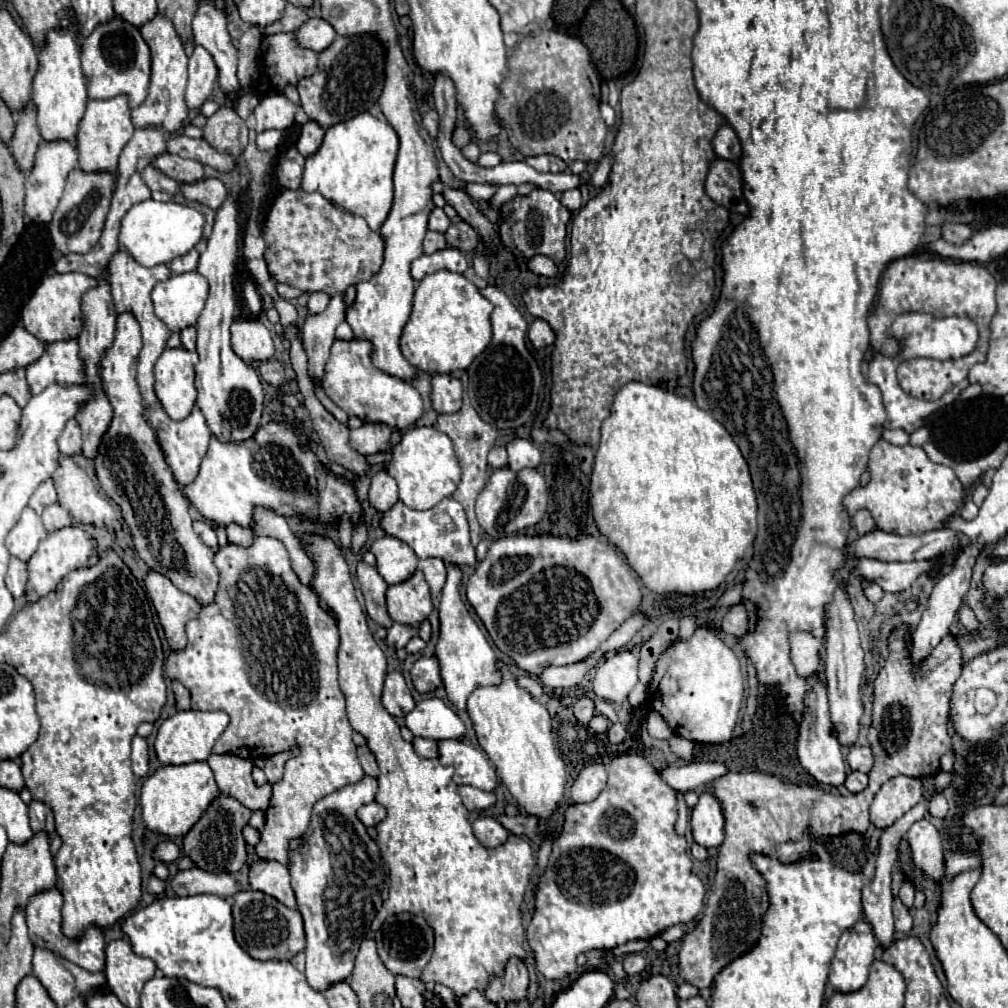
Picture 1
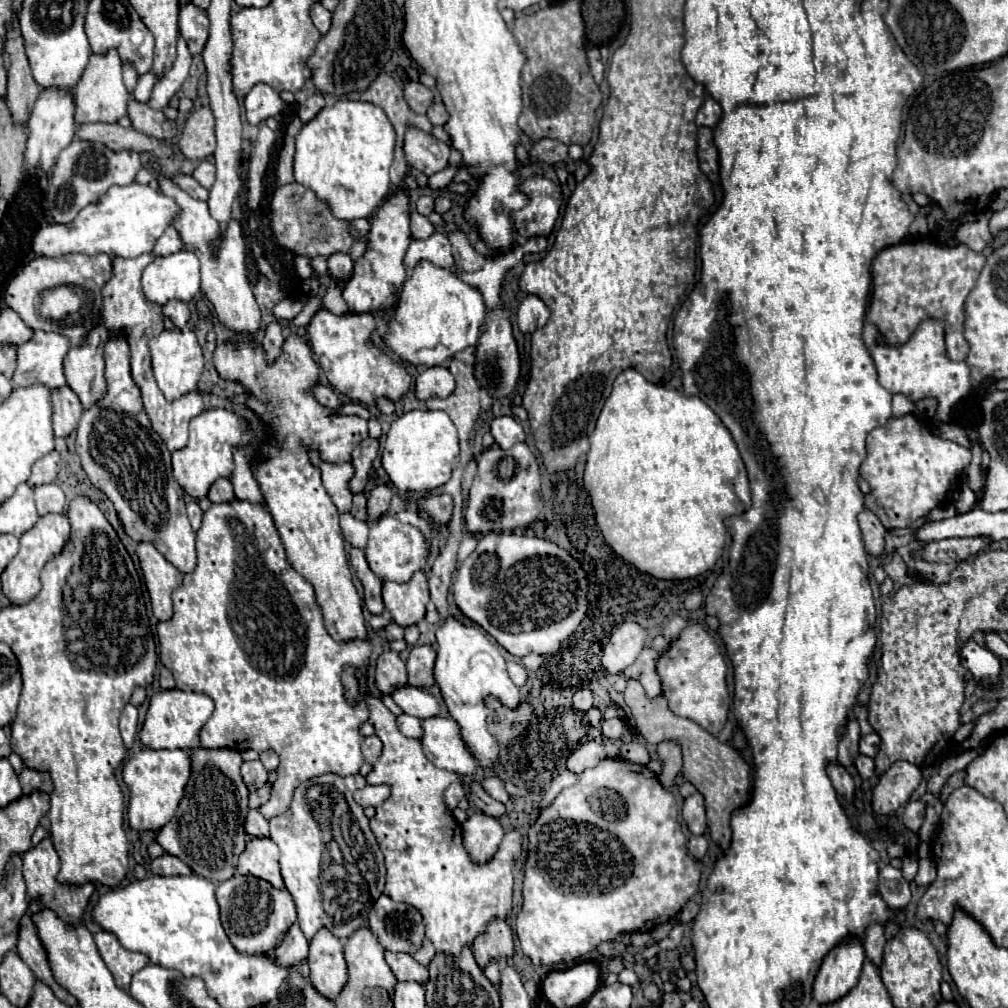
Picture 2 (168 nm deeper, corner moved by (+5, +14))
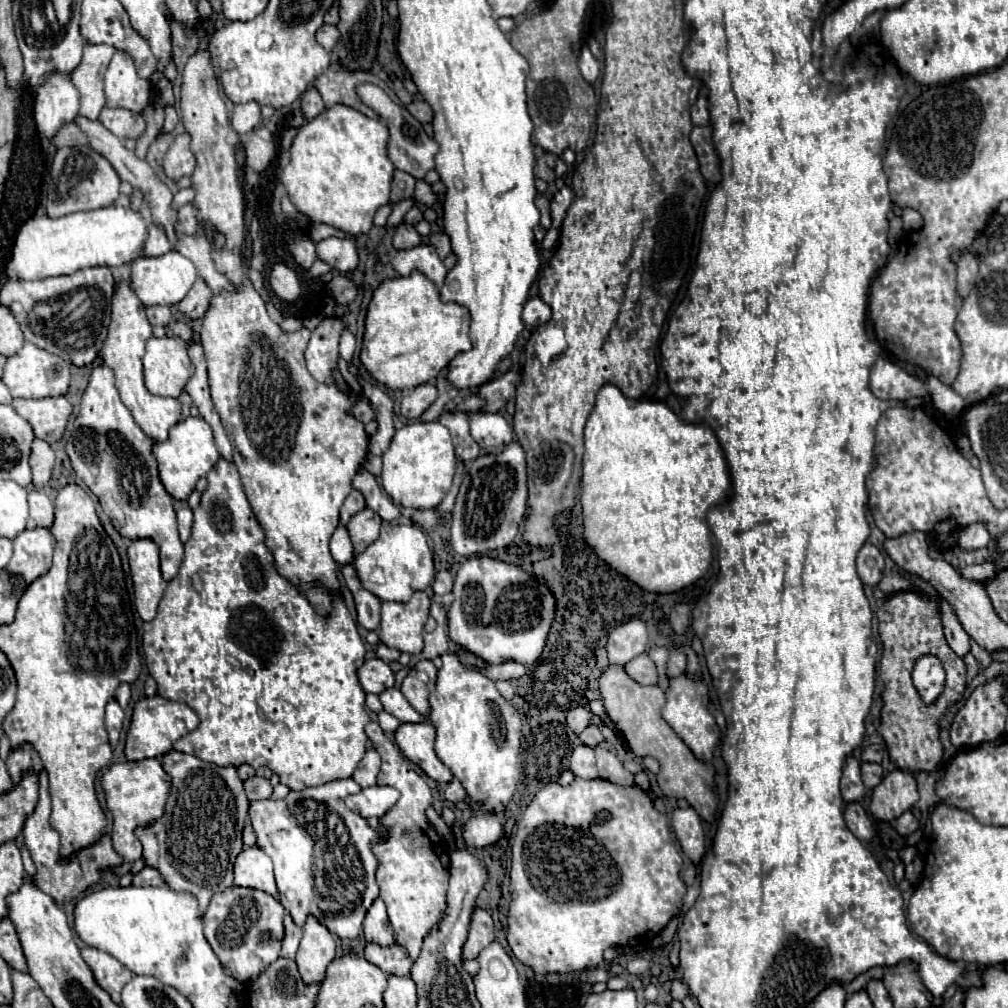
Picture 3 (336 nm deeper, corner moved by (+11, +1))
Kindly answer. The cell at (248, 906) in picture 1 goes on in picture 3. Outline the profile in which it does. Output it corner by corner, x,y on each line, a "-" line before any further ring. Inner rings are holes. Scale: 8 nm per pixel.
229,887
211,899
203,915
205,939
221,961
223,971
229,977
249,985
261,975
265,967
269,967
279,957
283,939
283,917
285,909
273,895
257,889

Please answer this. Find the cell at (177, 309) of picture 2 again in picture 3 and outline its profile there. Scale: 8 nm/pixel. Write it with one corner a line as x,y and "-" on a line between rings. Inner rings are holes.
153,305
153,307
145,307
147,319
151,325
167,325
171,321
171,311
169,307
161,307
161,305

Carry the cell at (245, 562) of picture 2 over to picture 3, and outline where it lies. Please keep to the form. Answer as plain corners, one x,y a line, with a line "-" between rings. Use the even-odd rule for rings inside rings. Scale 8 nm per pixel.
219,457
217,465
213,471
207,473
207,489
201,495
201,503
197,509
193,509
193,527
191,527
191,537
185,543
185,555
179,567
179,573
175,579
167,583
167,589
159,601
157,617
149,623
143,623
143,651
145,651
145,663
151,673
151,677
157,681
157,693
165,699
171,701
181,701
189,705
197,717
199,717
199,727
187,735
183,735
179,741
173,743
173,751
181,753
193,753
201,757
203,761
215,763
219,767
239,767
243,763
253,765
267,765
273,773
281,777
281,783
287,785
293,791
301,791
305,787
313,785
323,785
325,781
333,781
337,777
351,777
357,763
365,755
365,725
369,723
369,715
365,709
365,691
361,689
357,681
357,669
365,661
365,645
357,633
357,625
351,619
342,595
333,597
331,603
331,613
329,615
319,615
313,605
307,601
305,593
295,587
289,579
281,577
273,565
273,555
265,547
263,539
263,529
259,521
255,519
251,505
243,493
239,473
233,461
227,461

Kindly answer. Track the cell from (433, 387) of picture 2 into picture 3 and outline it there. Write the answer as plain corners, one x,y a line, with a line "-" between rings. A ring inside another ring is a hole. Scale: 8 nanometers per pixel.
423,383
423,385
415,387
409,395
403,397
401,415
407,419
417,419
435,399
437,399
437,389
429,383

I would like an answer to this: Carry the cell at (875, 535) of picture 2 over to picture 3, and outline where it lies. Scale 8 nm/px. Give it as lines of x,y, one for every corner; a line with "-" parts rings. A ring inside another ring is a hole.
865,543
857,555
857,573
863,585
875,587
883,577
883,567
885,567
885,561
881,551
875,545

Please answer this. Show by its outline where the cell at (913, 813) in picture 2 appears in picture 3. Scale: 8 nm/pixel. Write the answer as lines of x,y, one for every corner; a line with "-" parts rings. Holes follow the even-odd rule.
905,811
905,813
897,819
897,833
903,835
903,837
911,835
913,831
917,831
917,827
919,827
919,823
917,823
917,819
913,817
911,811

